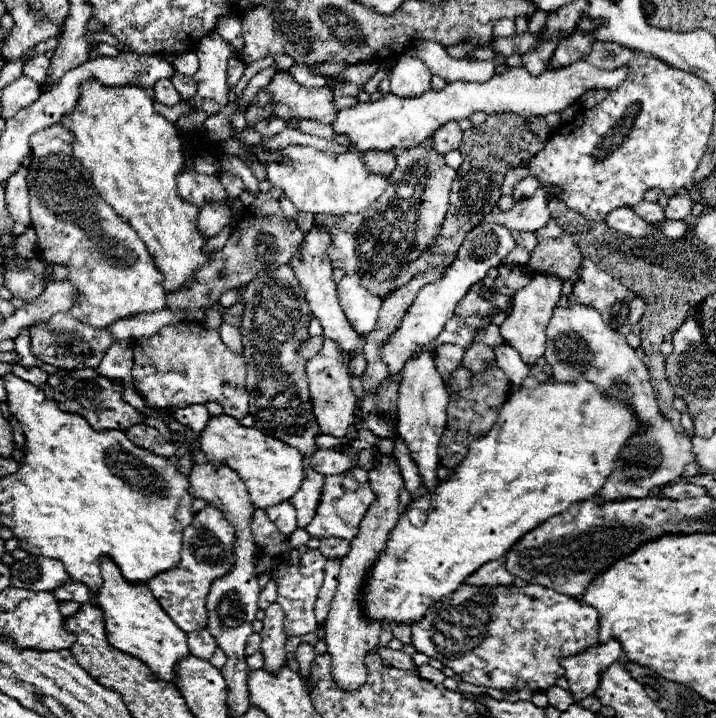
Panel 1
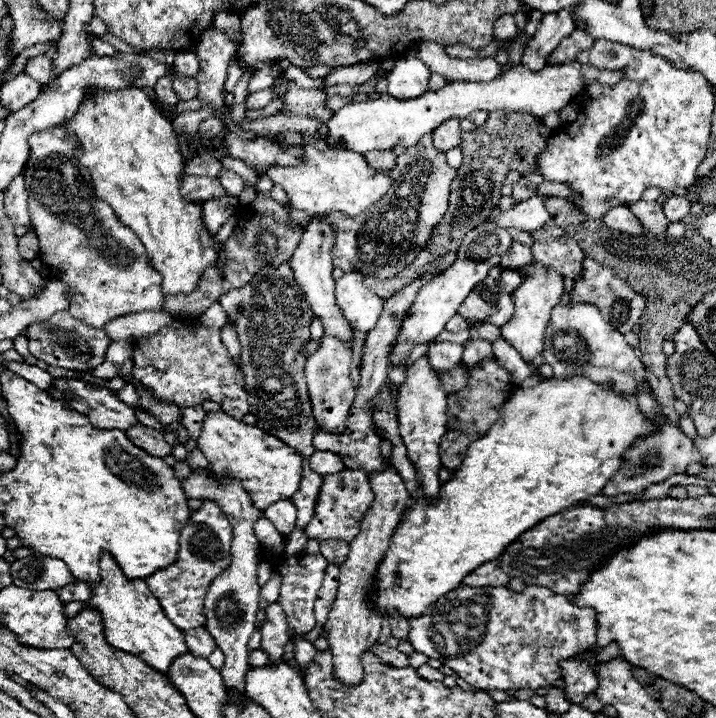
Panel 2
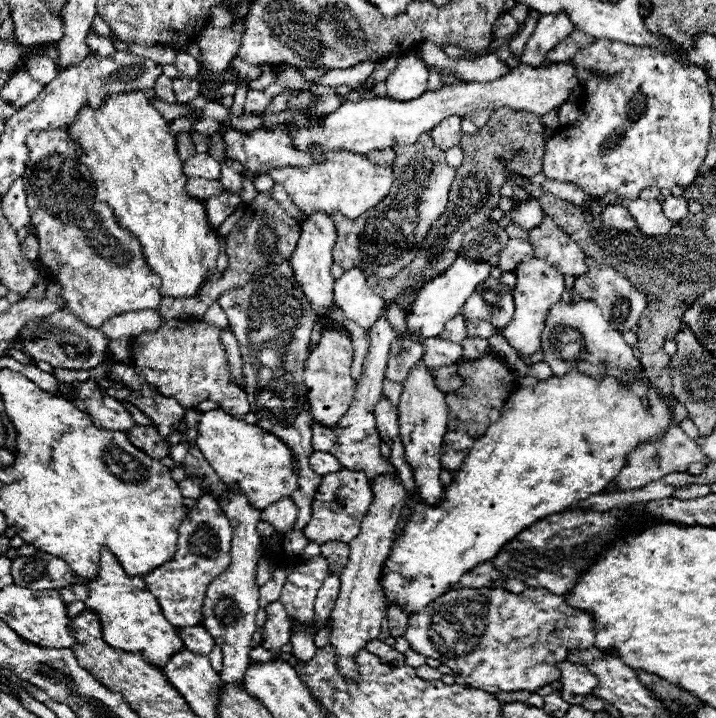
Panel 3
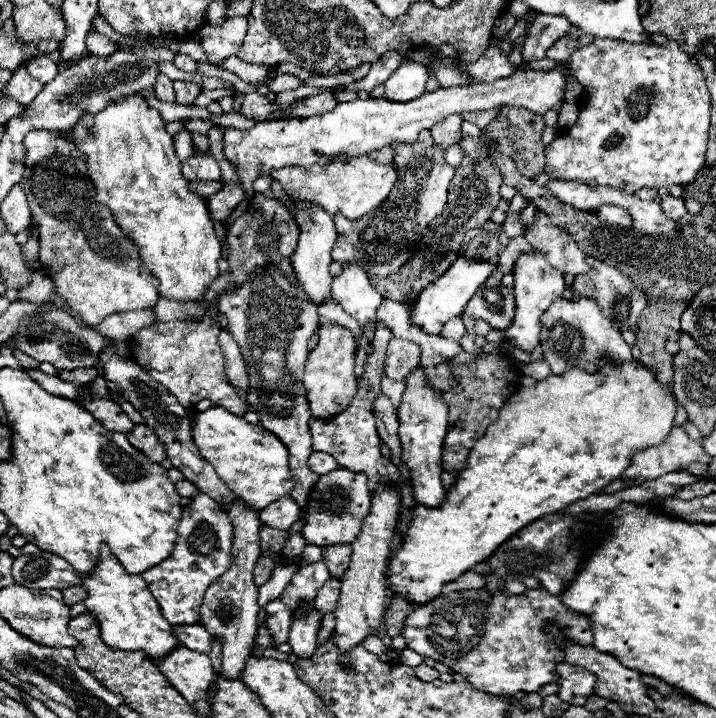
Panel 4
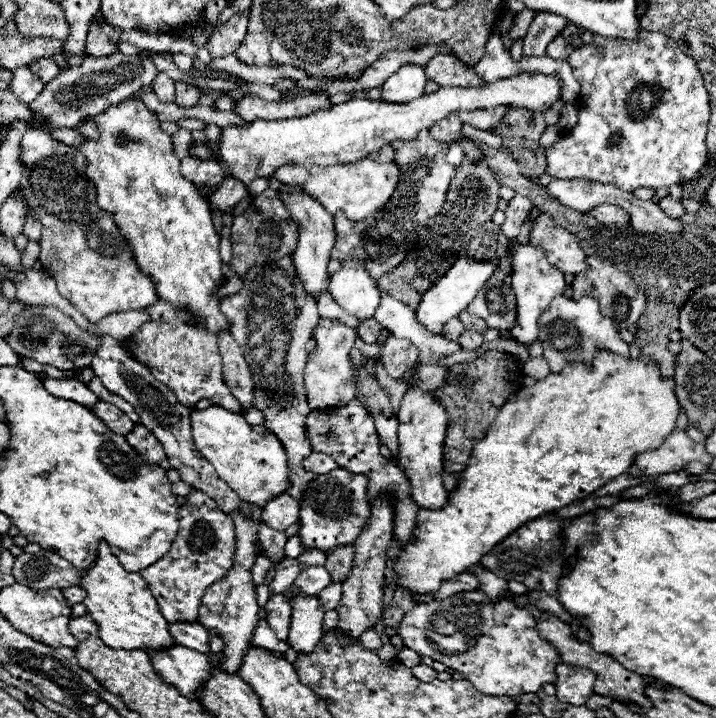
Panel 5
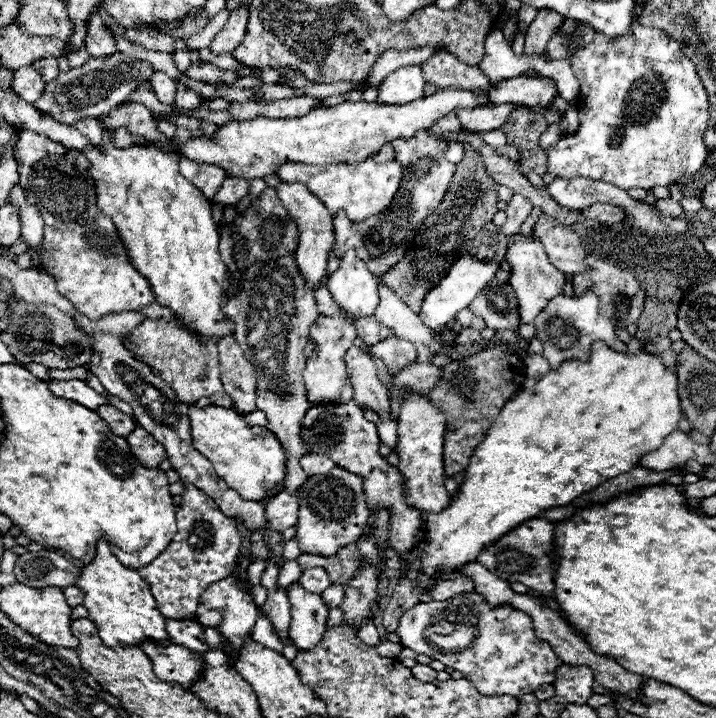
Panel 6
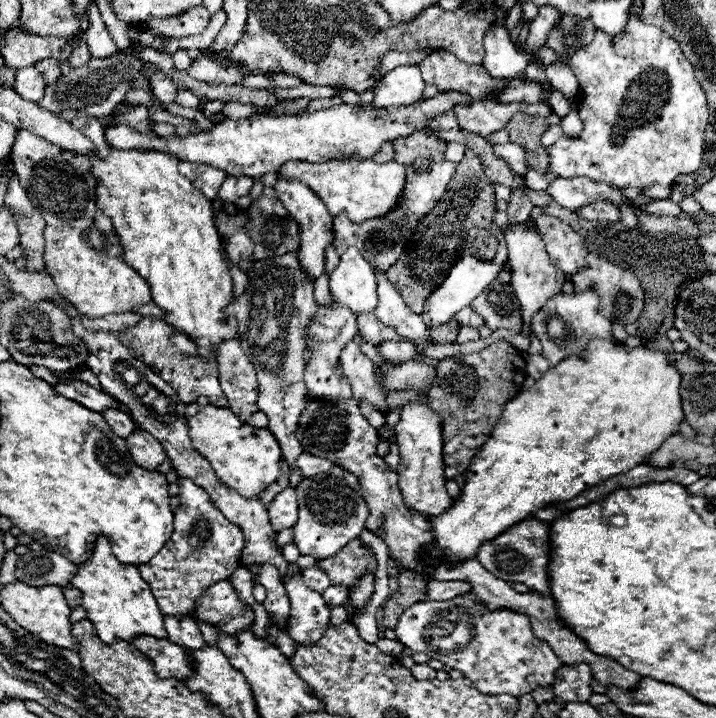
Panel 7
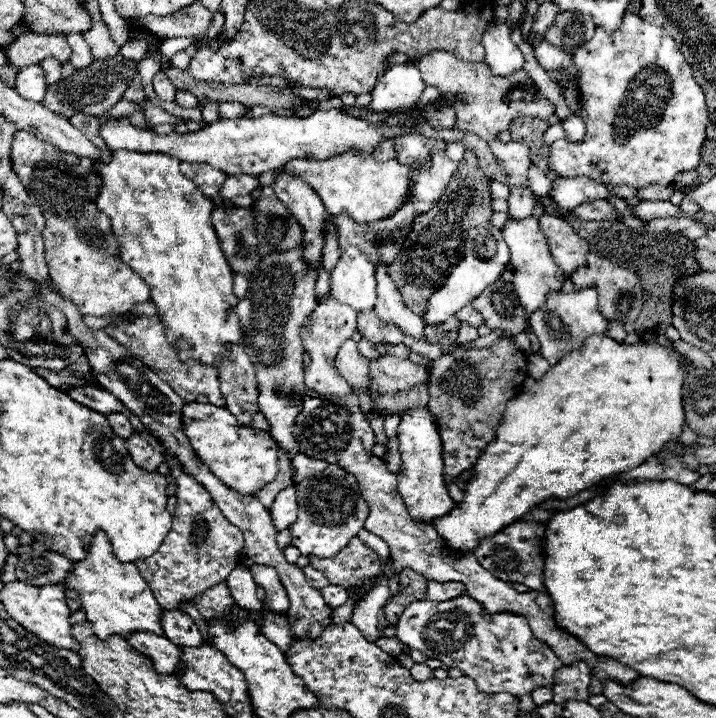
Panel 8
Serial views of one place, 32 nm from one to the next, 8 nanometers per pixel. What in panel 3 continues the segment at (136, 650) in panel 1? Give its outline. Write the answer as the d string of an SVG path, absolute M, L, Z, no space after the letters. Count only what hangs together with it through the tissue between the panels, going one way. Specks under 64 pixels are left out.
M102 548L100 552L96 578L86 580L84 584L88 584L90 590L90 596L84 604L88 610L100 616L102 638L112 648L124 652L142 652L144 660L158 668L162 668L174 652L184 648L180 636L176 634L176 628L164 618L162 608L146 588L146 582L140 576L128 576L108 548Z

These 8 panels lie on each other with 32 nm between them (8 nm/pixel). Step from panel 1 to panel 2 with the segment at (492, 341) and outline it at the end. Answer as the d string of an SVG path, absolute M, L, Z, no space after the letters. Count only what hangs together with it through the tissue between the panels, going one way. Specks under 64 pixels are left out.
M472 322L470 326L470 336L472 338L480 338L480 340L496 340L500 336L500 328L488 324L488 322Z

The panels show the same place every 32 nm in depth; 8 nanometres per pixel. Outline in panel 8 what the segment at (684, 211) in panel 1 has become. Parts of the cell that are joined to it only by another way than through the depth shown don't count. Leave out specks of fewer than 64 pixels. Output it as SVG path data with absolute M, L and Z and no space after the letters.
M640 202L630 208L638 220L652 220L656 216L678 216L680 208L672 202Z

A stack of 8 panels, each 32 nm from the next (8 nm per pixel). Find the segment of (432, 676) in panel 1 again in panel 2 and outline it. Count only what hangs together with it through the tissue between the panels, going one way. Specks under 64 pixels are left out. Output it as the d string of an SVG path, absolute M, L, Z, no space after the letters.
M424 664L424 666L416 668L416 672L418 672L418 676L420 676L420 678L424 678L424 680L432 680L432 682L434 682L434 680L438 680L438 682L440 682L440 680L444 678L444 674L442 674L440 670L430 668L428 664Z

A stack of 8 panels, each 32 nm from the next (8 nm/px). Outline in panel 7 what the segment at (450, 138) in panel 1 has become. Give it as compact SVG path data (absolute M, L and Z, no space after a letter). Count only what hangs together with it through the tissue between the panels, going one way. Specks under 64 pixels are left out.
M448 110L448 112L440 114L440 116L436 116L430 122L430 128L434 128L434 130L458 130L458 122L456 122L454 110Z

